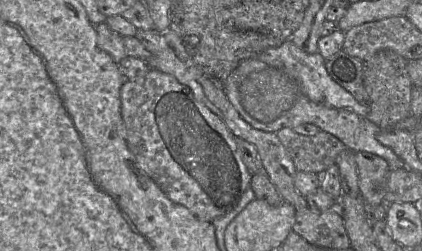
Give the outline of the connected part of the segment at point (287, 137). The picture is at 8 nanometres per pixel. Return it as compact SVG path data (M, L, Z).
M283 128L276 133L297 171L318 173L335 165L338 155L348 149L337 137L319 131L316 135L300 135Z

